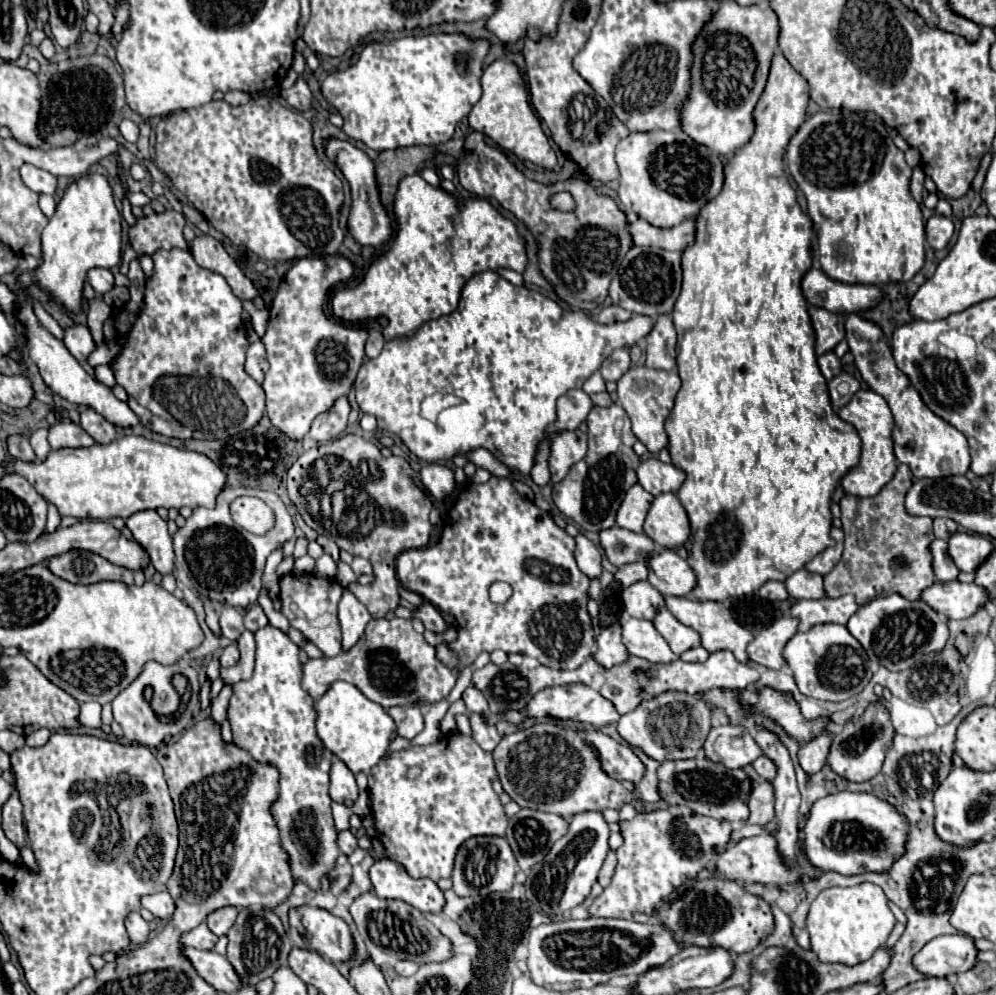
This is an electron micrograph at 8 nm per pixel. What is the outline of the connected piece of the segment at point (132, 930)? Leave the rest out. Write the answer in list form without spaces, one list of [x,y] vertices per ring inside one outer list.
[[[130,912],[126,916],[126,930],[130,934],[130,940],[140,946],[148,940],[148,934],[150,934],[150,928],[148,928],[148,922],[140,916],[140,912]]]

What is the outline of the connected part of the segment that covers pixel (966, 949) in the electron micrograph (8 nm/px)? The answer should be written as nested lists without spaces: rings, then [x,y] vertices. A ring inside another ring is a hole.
[[[964,934],[940,936],[922,948],[914,962],[922,974],[944,978],[974,968],[978,962],[978,948],[974,940]]]

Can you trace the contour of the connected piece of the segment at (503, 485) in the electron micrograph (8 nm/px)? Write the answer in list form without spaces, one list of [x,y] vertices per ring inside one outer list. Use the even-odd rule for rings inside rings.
[[[492,476],[488,482],[484,484],[472,484],[468,486],[456,506],[448,512],[448,518],[446,518],[446,526],[444,526],[444,532],[442,532],[442,538],[440,542],[434,546],[434,550],[406,550],[404,554],[400,554],[400,558],[396,560],[396,576],[400,580],[400,584],[416,594],[420,594],[424,600],[428,600],[430,604],[434,604],[440,612],[444,614],[450,614],[456,618],[456,632],[458,632],[458,638],[454,642],[448,644],[448,648],[452,652],[456,652],[458,656],[458,662],[460,666],[470,666],[478,654],[482,650],[504,650],[504,652],[518,652],[518,654],[526,654],[526,656],[532,656],[536,658],[540,664],[544,666],[550,666],[550,668],[556,668],[556,670],[574,670],[578,668],[580,664],[584,664],[592,652],[594,652],[594,630],[592,630],[592,620],[590,620],[590,614],[586,610],[586,602],[588,602],[588,576],[576,566],[576,560],[574,560],[574,538],[568,536],[560,526],[556,526],[556,522],[546,514],[542,512],[540,508],[536,508],[534,502],[530,502],[528,498],[520,496],[512,482],[508,478],[498,478],[498,476]],[[494,582],[508,582],[512,588],[514,588],[514,594],[510,596],[510,600],[506,604],[492,604],[492,600],[488,598],[488,588],[494,584]]]

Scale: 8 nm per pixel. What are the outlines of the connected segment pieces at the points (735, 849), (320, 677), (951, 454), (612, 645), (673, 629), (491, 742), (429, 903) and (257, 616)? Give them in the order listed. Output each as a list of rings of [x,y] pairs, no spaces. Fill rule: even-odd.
[[[760,834],[754,838],[742,838],[740,842],[732,844],[730,848],[722,850],[716,854],[714,858],[714,874],[722,880],[736,880],[736,882],[744,882],[744,884],[754,884],[754,882],[762,882],[768,886],[784,886],[784,884],[796,884],[804,872],[816,872],[816,868],[812,868],[808,864],[808,860],[804,858],[804,852],[798,852],[796,858],[796,870],[788,870],[784,866],[784,862],[780,862],[780,856],[776,854],[776,840],[772,834]]]
[[[402,618],[370,620],[366,632],[350,650],[334,658],[308,660],[302,666],[302,688],[314,700],[320,698],[332,682],[346,680],[382,708],[410,706],[412,702],[434,704],[450,694],[456,678],[458,670],[442,664],[436,658],[436,648],[430,646],[422,634],[414,632],[410,620]]]
[[[856,312],[846,314],[844,328],[850,352],[854,354],[856,368],[862,374],[862,380],[868,384],[870,390],[880,394],[886,400],[888,408],[892,410],[894,416],[892,440],[894,440],[896,460],[910,466],[916,478],[944,478],[954,474],[966,474],[970,466],[970,452],[964,434],[958,432],[952,424],[948,424],[940,416],[936,416],[922,402],[910,378],[902,370],[898,370],[882,328],[876,322],[866,320]]]
[[[616,622],[608,628],[604,628],[598,638],[596,638],[596,652],[594,652],[594,660],[602,666],[602,668],[612,668],[618,664],[626,664],[630,654],[626,650],[626,646],[622,644],[622,626]]]
[[[666,608],[660,610],[660,614],[654,618],[656,630],[666,638],[666,642],[672,646],[676,654],[682,654],[690,648],[700,646],[700,634],[688,626],[684,626],[680,620],[676,620]]]
[[[470,714],[470,724],[472,724],[472,738],[480,744],[482,750],[494,752],[494,748],[500,742],[500,734],[496,732],[494,726],[486,726],[482,720],[482,714]]]
[[[382,858],[372,864],[370,880],[380,898],[404,900],[420,912],[442,912],[444,894],[436,882],[430,878],[412,878],[404,866],[390,858]]]
[[[254,604],[254,606],[248,608],[244,624],[246,624],[246,630],[250,630],[250,632],[256,632],[258,628],[264,628],[268,624],[268,618],[266,618],[266,614],[264,614],[260,604]]]

